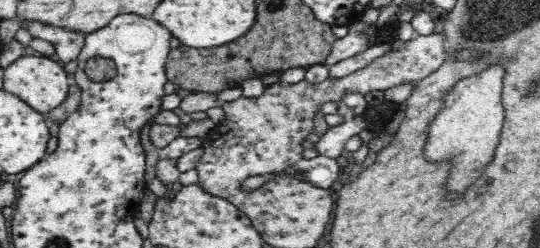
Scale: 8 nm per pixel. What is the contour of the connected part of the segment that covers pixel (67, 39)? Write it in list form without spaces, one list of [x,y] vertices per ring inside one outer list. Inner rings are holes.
[[[22,22],[22,27],[30,32],[35,39],[47,40],[52,43],[56,52],[56,58],[60,62],[72,62],[75,60],[85,43],[85,36],[79,30],[66,30],[51,24],[41,22]]]

